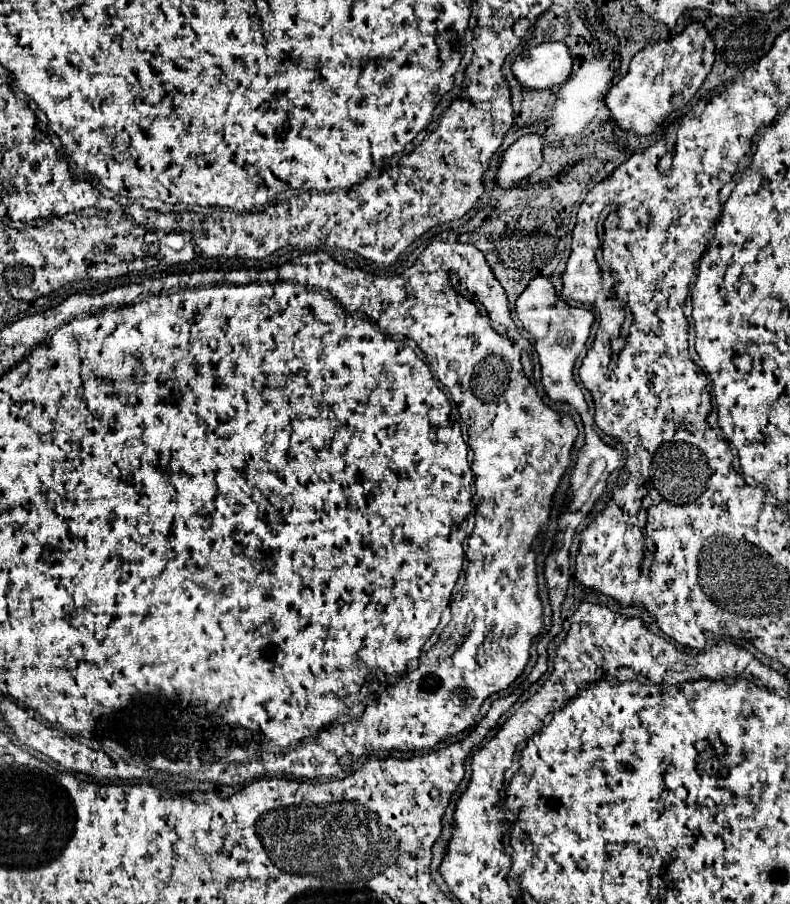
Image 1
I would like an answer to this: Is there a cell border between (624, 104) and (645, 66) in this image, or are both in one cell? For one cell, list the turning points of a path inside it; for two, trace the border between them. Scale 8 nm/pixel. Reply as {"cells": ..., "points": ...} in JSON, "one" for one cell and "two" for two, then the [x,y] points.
{"cells":"one","points":[[627,105],[635,85]]}

